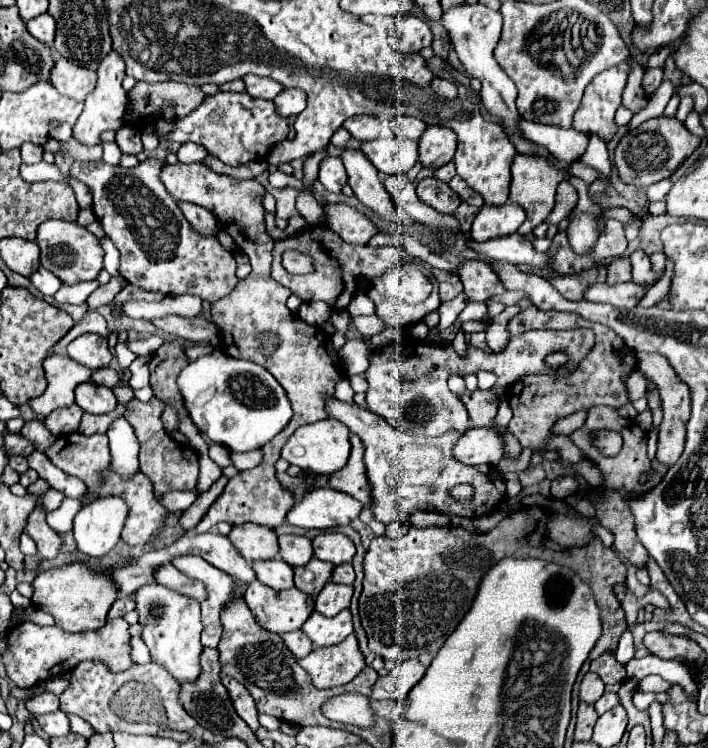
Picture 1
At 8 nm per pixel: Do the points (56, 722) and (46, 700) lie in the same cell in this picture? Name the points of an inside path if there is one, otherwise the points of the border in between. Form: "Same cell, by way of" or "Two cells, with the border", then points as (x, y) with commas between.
Two cells, with the border (37, 718), (41, 715), (46, 715), (55, 711), (59, 711)

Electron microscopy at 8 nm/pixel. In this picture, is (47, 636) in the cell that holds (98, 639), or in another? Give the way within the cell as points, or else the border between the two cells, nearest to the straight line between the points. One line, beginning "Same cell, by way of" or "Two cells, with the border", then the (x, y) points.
Same cell, by way of (72, 643)

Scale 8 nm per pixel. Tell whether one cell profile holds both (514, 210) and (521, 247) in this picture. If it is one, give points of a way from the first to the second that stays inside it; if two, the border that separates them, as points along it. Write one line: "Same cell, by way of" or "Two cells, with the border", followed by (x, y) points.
Two cells, with the border (469, 234), (474, 240), (476, 240), (477, 243), (484, 243), (488, 240), (499, 238), (500, 236), (512, 235), (514, 232), (518, 231)

